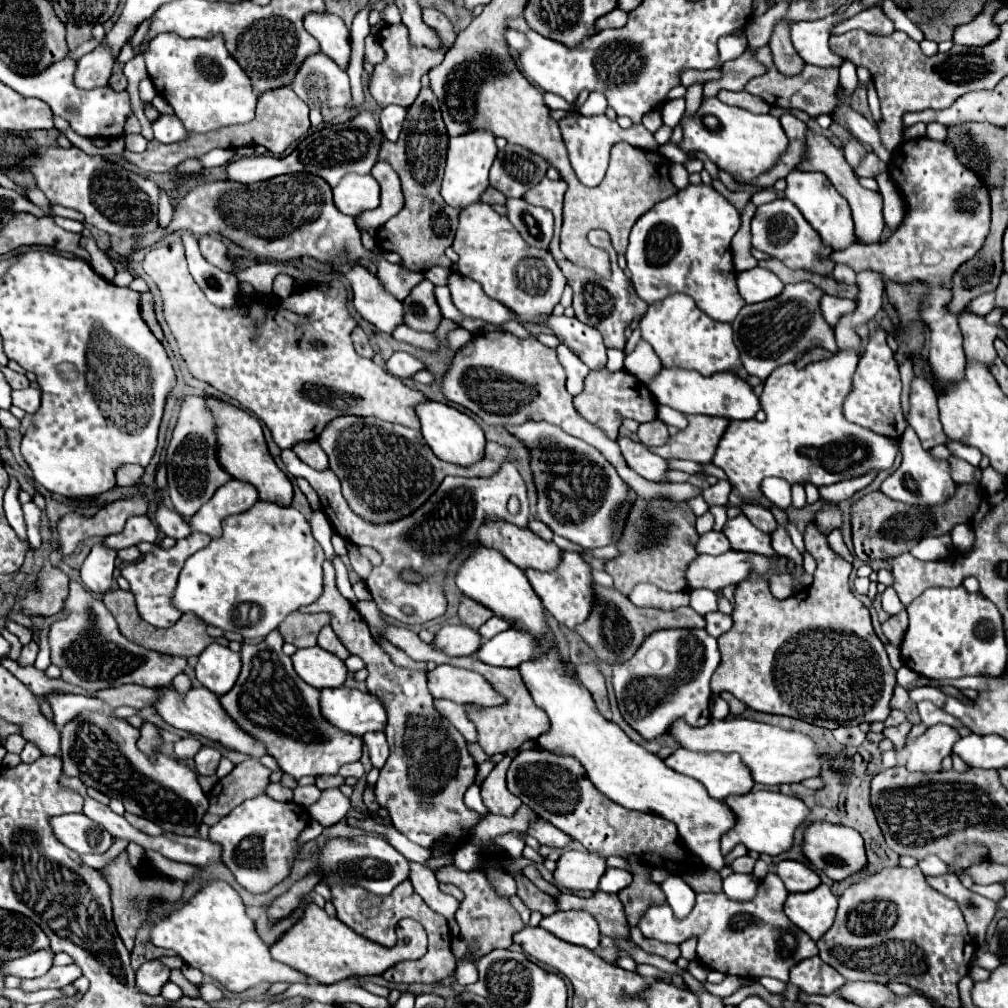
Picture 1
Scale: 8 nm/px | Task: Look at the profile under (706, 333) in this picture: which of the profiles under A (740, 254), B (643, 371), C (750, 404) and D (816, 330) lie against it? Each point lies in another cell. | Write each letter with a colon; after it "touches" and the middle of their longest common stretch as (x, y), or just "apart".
A: apart
B: touches (654, 351)
C: touches (698, 371)
D: touches (736, 345)

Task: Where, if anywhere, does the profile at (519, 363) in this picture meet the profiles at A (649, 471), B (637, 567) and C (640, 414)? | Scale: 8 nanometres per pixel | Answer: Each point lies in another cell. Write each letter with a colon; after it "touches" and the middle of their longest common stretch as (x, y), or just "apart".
A: touches (633, 469)
B: touches (662, 497)
C: touches (590, 422)

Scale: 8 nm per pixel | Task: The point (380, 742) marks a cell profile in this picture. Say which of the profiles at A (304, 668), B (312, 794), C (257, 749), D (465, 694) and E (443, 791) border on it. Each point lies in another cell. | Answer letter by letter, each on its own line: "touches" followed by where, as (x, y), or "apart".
A: apart
B: apart
C: apart
D: apart
E: touches (389, 749)

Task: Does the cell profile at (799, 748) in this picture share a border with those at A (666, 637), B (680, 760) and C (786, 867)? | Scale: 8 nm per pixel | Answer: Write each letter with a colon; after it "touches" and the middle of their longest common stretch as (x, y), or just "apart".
A: touches (688, 723)
B: touches (725, 752)
C: apart

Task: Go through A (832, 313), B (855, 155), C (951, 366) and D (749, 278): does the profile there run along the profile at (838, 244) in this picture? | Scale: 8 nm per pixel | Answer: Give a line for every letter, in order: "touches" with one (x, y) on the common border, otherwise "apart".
A: apart
B: apart
C: touches (844, 249)
D: apart

